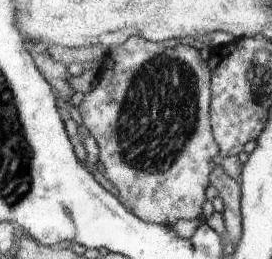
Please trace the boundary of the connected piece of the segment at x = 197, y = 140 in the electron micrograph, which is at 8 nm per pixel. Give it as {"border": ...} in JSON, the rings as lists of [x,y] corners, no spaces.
{"border":[[[131,36],[125,43],[118,46],[111,46],[109,53],[105,55],[105,59],[101,62],[99,69],[99,83],[97,87],[84,95],[83,101],[77,107],[83,119],[83,126],[89,131],[91,137],[95,139],[99,148],[99,160],[103,163],[105,179],[109,180],[117,191],[117,199],[121,200],[123,207],[128,207],[129,211],[145,221],[145,223],[154,223],[173,227],[177,221],[185,221],[187,219],[199,219],[202,216],[203,209],[201,205],[206,200],[205,191],[211,185],[209,175],[213,169],[220,164],[222,160],[220,149],[214,140],[212,125],[210,122],[210,101],[211,101],[211,62],[204,60],[200,55],[200,50],[193,46],[179,44],[174,47],[168,47],[163,42],[153,43],[137,36]]]}

